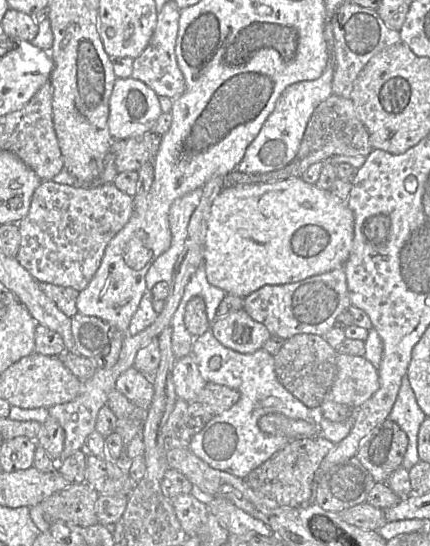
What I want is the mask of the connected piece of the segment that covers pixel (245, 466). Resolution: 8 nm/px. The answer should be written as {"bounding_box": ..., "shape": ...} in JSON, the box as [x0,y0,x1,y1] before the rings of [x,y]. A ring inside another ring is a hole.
{"bounding_box":[189,329,317,479],"shape":[[[209,329],[194,339],[191,354],[206,383],[225,385],[240,394],[239,400],[231,408],[214,415],[200,432],[192,436],[189,450],[210,467],[244,479],[292,440],[285,436],[263,433],[258,427],[258,420],[263,415],[281,413],[291,419],[317,418],[317,411],[306,407],[277,380],[274,358],[263,348],[249,354],[236,352],[223,346]],[[215,355],[221,357],[222,364],[219,369],[211,370],[209,360]]]}

